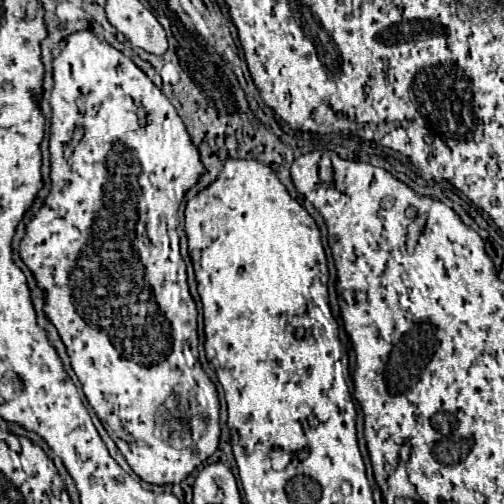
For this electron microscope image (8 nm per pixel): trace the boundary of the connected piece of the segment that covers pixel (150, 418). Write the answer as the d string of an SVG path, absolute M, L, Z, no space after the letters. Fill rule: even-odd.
M91 30L75 32L69 36L65 50L53 60L53 78L55 78L55 86L51 92L53 118L51 118L51 140L49 140L53 184L51 184L51 192L47 196L45 206L27 224L25 238L21 240L21 246L19 246L21 260L29 266L29 270L35 274L39 286L45 290L45 314L55 324L63 344L67 346L71 366L83 384L83 392L85 392L87 402L93 406L95 414L99 416L107 434L113 438L113 442L117 444L117 448L125 456L127 464L133 468L133 472L141 480L145 480L149 484L159 484L159 486L177 484L177 482L185 480L201 462L205 462L219 446L219 398L217 398L215 384L203 372L203 366L199 362L199 352L197 352L198 310L189 290L187 290L185 262L179 256L179 236L175 232L179 204L181 204L185 192L193 184L197 184L197 180L205 168L201 164L199 152L193 146L193 142L185 130L185 124L181 122L175 106L143 74L143 70L139 70L131 62L131 58L127 58L123 52L109 46L105 40L99 40ZM133 100L137 100L139 106L147 112L145 120L141 120L139 114L131 108Z

